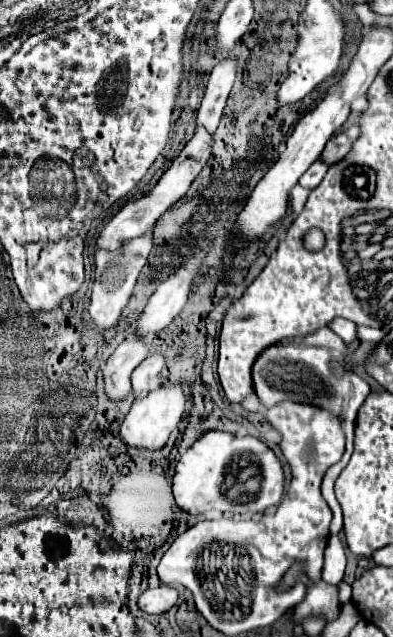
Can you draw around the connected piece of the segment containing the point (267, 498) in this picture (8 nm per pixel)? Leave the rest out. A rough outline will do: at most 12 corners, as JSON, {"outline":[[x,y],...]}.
{"outline":[[205,432],[177,462],[181,510],[255,514],[283,496],[257,438]]}

